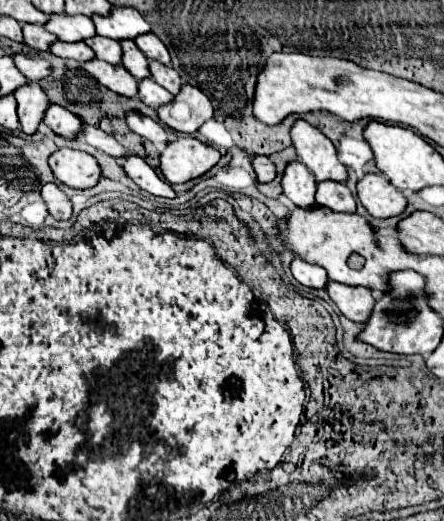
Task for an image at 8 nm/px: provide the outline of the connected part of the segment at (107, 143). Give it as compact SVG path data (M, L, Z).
M84 126L84 134L80 134L80 138L82 138L84 142L88 142L90 146L94 146L94 148L106 152L106 154L112 156L112 158L126 158L126 156L130 154L130 152L128 152L122 144L118 144L110 134L106 134L106 132L102 132L100 128L94 128L94 126Z

